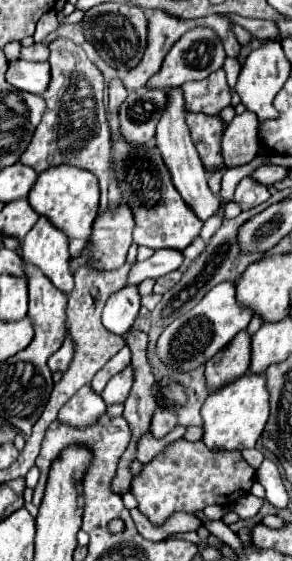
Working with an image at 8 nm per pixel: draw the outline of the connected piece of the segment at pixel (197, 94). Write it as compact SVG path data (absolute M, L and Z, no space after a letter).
M224 69L214 71L202 81L188 81L182 87L186 109L218 115L226 105L230 105L230 87L226 83Z

